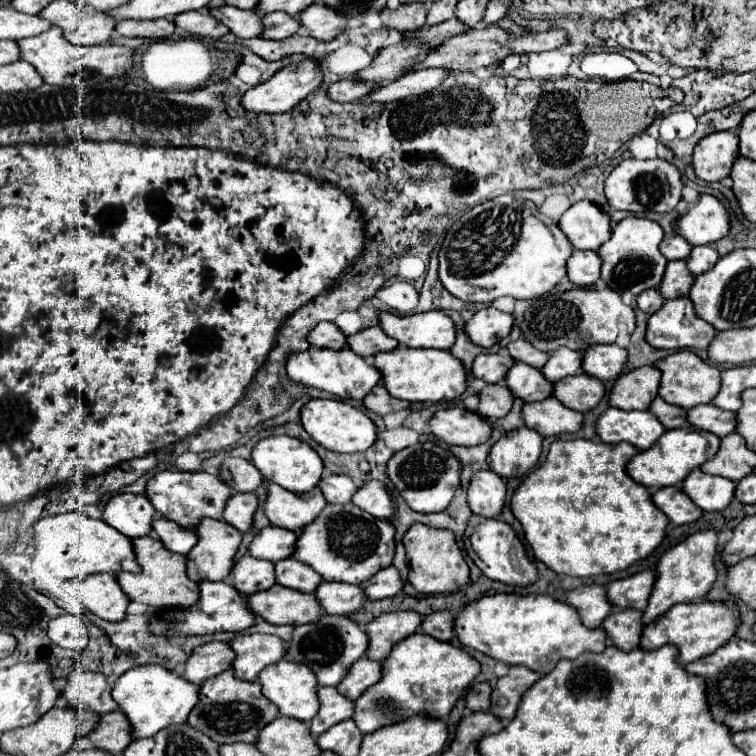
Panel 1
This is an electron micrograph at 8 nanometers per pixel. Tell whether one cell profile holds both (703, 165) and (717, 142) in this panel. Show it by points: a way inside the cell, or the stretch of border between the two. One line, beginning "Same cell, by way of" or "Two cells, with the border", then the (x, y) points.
Same cell, by way of (711, 154)

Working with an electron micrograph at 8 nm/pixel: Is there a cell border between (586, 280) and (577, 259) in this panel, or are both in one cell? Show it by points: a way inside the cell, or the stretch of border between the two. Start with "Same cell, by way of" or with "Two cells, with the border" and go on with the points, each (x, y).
Same cell, by way of (583, 279)

